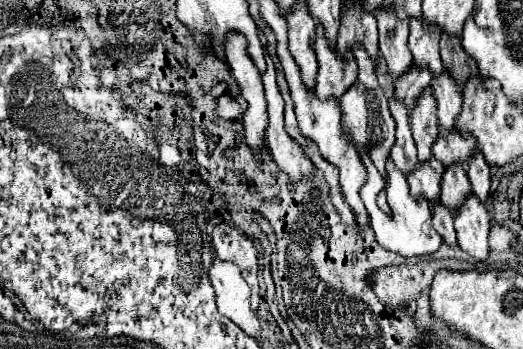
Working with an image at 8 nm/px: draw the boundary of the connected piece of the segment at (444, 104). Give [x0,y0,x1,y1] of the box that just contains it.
[432,71,462,129]

